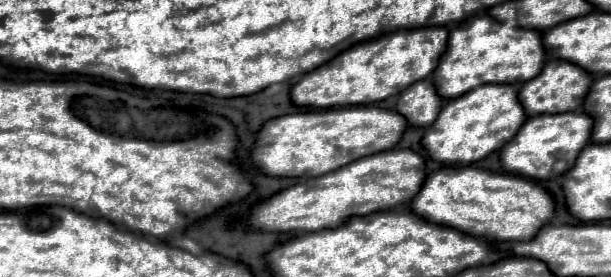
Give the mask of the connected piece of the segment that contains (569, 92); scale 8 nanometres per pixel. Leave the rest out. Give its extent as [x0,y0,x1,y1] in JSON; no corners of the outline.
[519,57,595,117]

